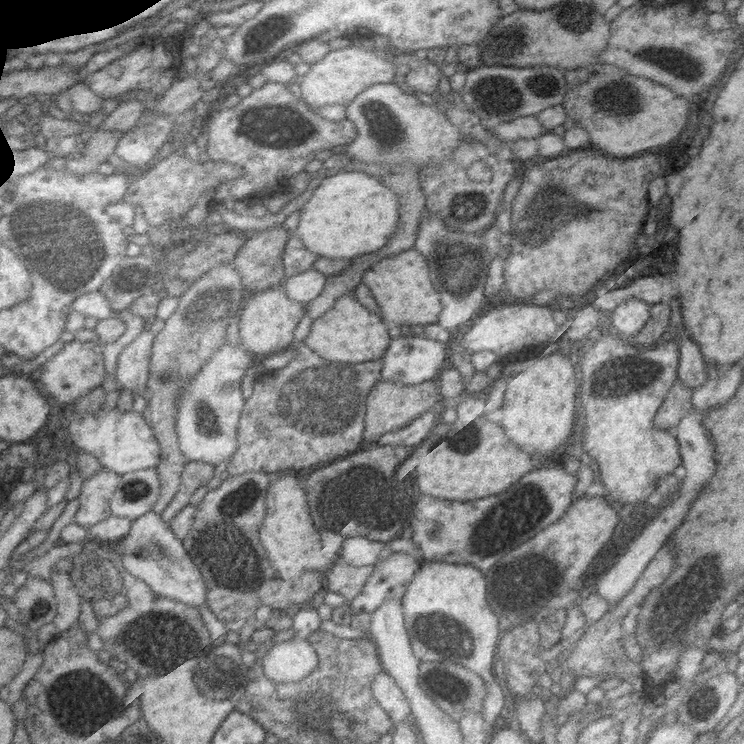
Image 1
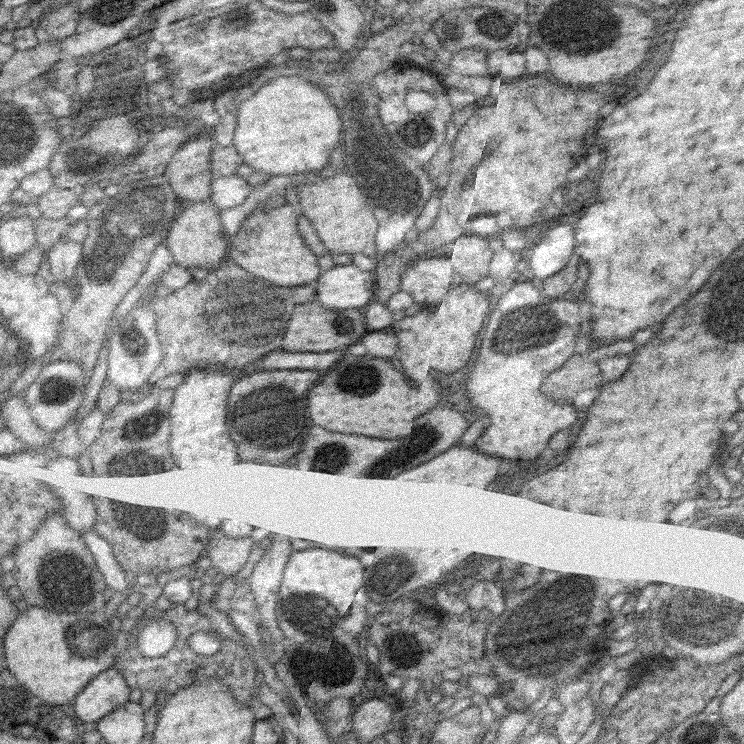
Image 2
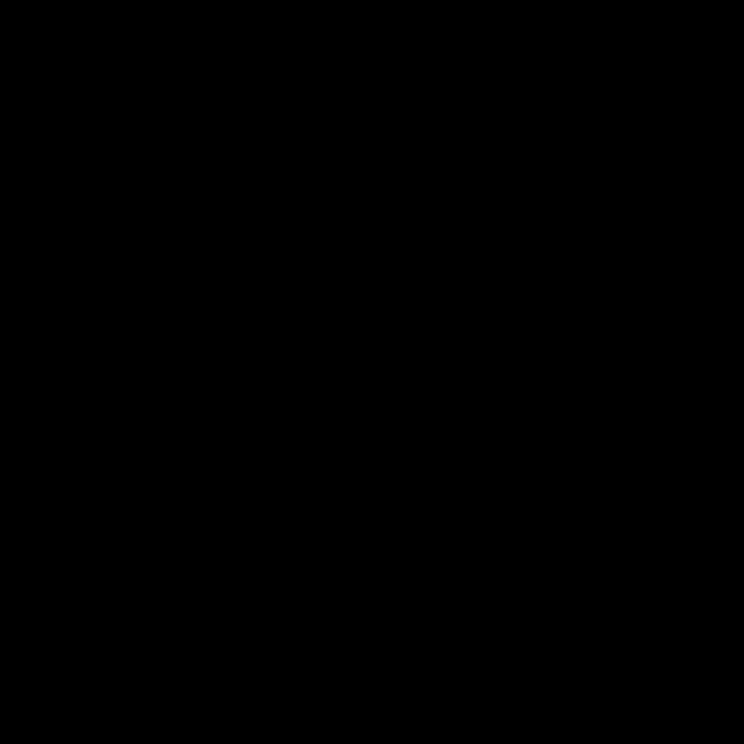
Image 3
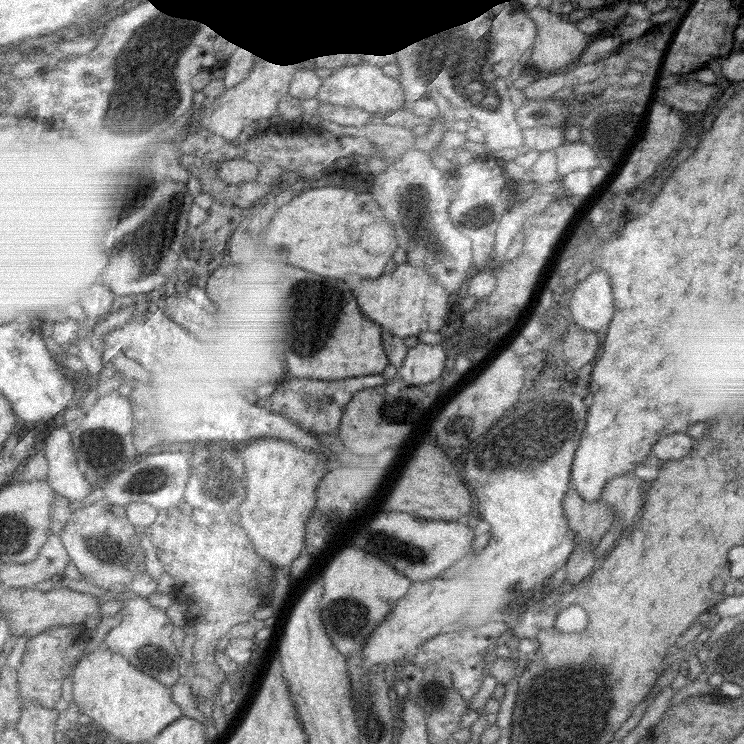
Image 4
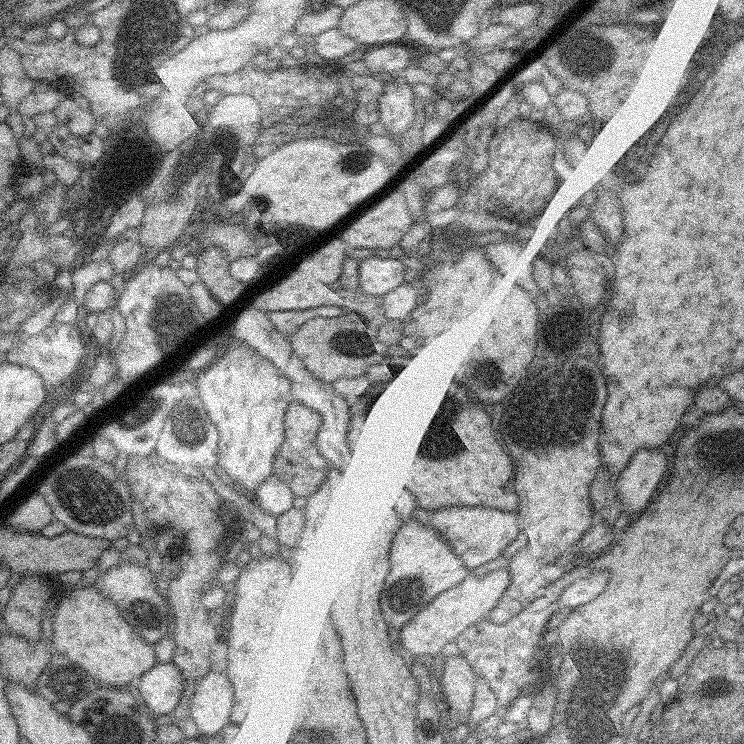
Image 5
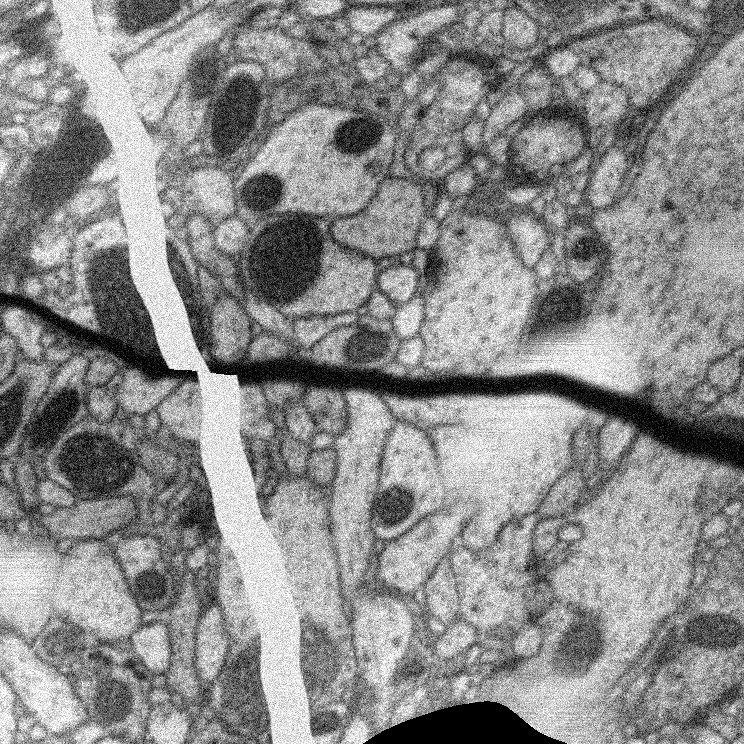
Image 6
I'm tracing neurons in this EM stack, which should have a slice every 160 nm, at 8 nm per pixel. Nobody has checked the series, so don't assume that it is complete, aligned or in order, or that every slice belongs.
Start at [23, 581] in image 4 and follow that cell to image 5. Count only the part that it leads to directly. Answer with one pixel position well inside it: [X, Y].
[25, 515]

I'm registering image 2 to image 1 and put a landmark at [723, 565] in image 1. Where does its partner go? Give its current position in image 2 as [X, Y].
[614, 511]

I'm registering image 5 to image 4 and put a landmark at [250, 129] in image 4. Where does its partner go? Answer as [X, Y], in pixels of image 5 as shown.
[253, 69]

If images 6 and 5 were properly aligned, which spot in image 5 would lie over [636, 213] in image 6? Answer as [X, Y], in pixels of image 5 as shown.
[639, 235]

